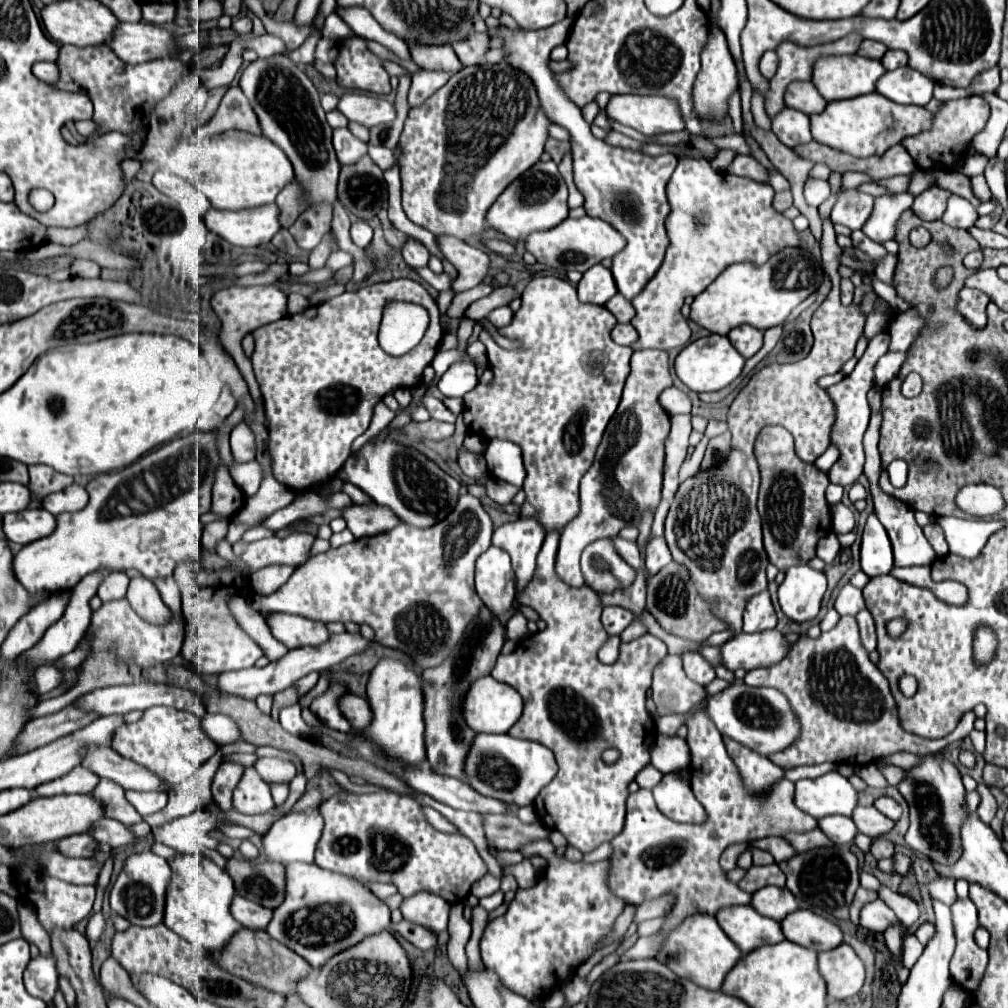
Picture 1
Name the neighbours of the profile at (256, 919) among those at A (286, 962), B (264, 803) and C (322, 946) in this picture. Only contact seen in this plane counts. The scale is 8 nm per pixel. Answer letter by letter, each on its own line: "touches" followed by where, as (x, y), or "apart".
A: touches (254, 929)
B: apart
C: touches (270, 920)

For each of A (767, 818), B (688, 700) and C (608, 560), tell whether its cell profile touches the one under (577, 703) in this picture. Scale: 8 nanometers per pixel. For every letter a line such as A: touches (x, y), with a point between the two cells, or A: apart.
A: touches (625, 818)
B: touches (653, 669)
C: touches (591, 588)

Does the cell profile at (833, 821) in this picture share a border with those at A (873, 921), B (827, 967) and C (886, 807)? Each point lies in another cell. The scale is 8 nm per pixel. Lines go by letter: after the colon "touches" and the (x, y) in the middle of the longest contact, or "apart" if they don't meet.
A: apart
B: apart
C: apart

